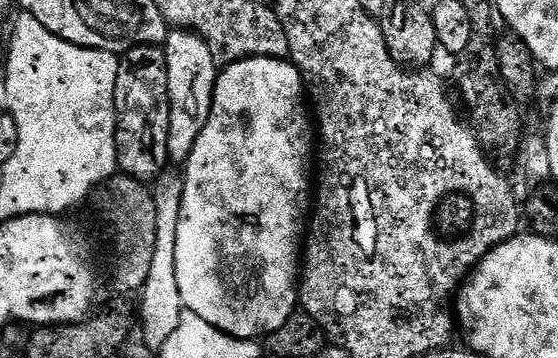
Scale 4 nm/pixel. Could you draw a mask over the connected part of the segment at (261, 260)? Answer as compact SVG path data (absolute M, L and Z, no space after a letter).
M253 56L247 60L241 60L235 64L227 64L218 73L218 81L214 87L214 101L212 102L212 110L208 122L204 126L204 130L200 130L200 138L196 138L196 146L192 146L192 154L186 159L184 165L184 198L180 206L180 222L176 226L176 282L180 285L180 298L182 299L182 307L187 312L196 314L200 318L204 318L204 322L208 322L216 330L220 330L224 334L234 336L237 340L258 340L270 335L271 332L280 330L280 326L284 326L284 322L288 322L288 318L293 316L296 311L296 305L300 300L300 292L296 285L300 280L300 253L304 248L304 221L308 216L308 208L306 212L306 203L312 200L312 152L310 156L310 132L312 136L312 120L306 117L306 108L308 112L308 100L304 95L304 85L302 83L302 75L298 73L298 69L294 67L289 59L274 60L271 56Z

